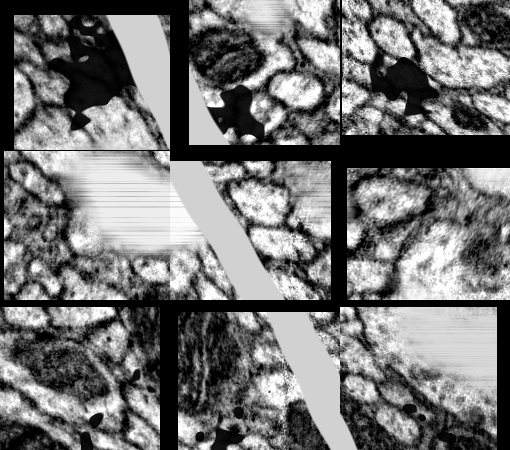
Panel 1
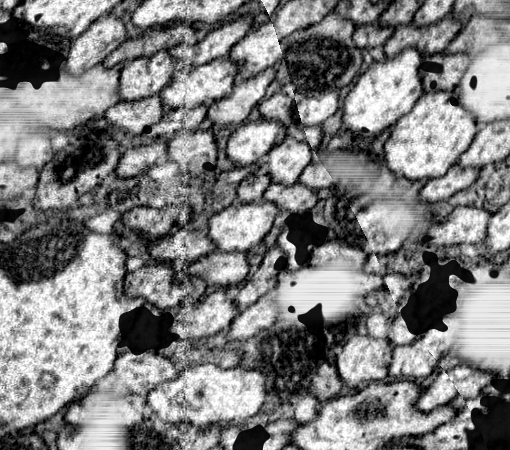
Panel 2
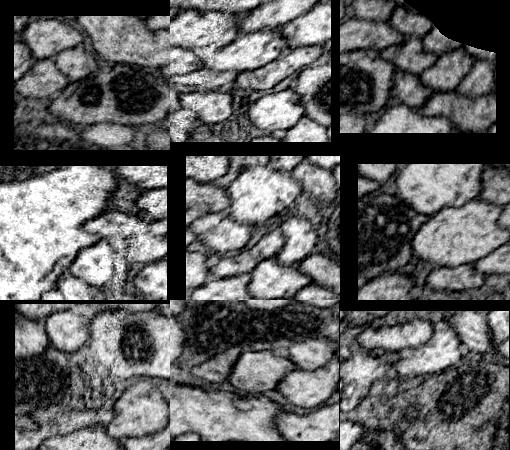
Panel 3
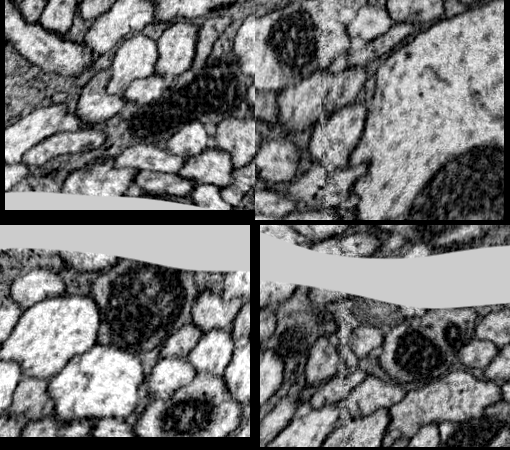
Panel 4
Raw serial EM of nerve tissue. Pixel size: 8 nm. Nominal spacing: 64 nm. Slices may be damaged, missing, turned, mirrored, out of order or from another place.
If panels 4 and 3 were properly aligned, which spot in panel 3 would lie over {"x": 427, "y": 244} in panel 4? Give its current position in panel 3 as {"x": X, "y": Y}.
{"x": 100, "y": 137}

